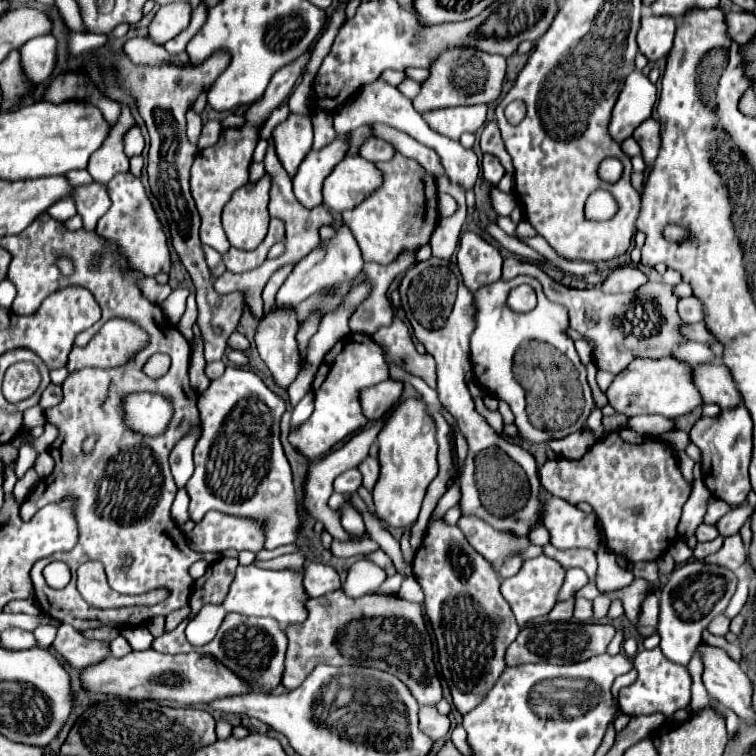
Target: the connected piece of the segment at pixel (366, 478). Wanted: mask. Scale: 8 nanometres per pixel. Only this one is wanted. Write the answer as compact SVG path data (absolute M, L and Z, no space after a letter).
M367 457L359 465L359 471L363 473L363 485L367 487L367 491L373 491L373 485L377 483L377 477L379 477L379 461L373 457Z

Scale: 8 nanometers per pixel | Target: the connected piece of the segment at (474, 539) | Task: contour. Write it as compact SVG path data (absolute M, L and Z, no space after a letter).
M461 517L457 525L467 537L469 545L491 563L513 557L517 551L529 545L527 539L515 537L511 531L495 531L477 517Z

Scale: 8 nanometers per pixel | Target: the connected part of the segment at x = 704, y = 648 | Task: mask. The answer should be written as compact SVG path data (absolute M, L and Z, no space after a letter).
M701 643L697 653L703 659L703 685L723 707L733 709L747 725L755 723L751 709L751 679L723 649Z

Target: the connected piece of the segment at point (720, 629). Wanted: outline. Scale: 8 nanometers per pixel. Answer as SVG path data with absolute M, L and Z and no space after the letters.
M725 615L715 617L715 619L709 623L709 631L711 631L713 635L717 635L717 637L723 637L723 635L729 631L729 621L731 621L731 619L727 619Z

